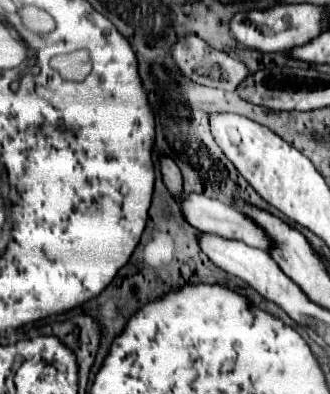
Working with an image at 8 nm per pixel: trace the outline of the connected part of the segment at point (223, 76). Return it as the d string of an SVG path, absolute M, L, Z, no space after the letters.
M199 37L181 39L173 47L173 59L189 79L223 91L237 91L237 87L251 75L239 59L209 47Z

